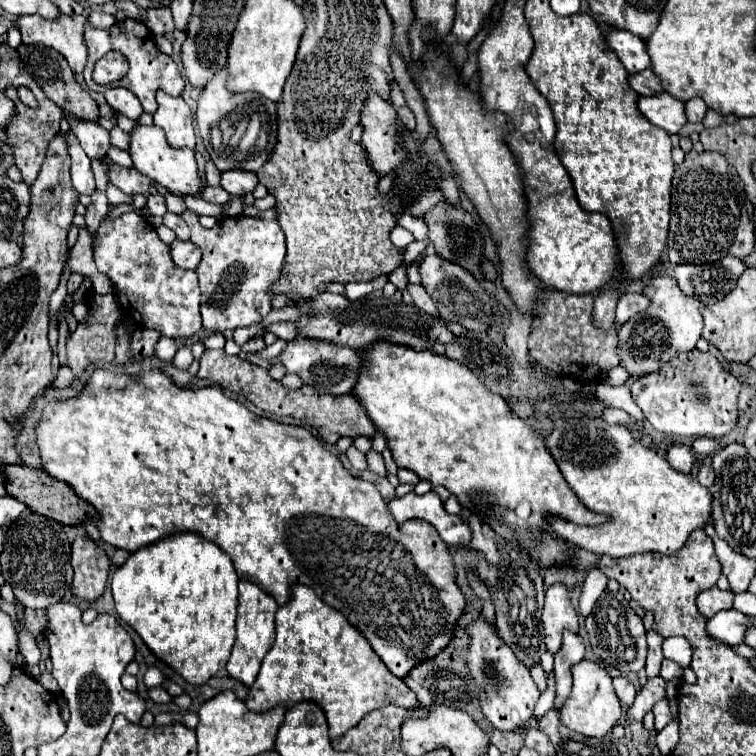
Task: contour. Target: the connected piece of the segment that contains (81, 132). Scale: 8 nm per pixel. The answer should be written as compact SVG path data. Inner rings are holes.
M66 114L66 118L70 120L70 130L78 136L78 142L84 148L84 152L88 154L88 158L90 160L104 160L108 154L108 148L110 148L108 132L96 122L74 120L68 114Z

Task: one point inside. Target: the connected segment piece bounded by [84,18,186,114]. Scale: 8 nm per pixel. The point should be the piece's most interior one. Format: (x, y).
(150, 70)

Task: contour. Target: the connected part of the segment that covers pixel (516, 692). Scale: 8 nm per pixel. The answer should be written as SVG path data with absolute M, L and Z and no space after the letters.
M480 616L470 628L470 648L468 648L468 668L482 686L482 712L498 730L516 730L522 728L530 718L532 710L540 698L540 692L530 678L528 668L510 652L506 644L496 634L496 628L490 626L484 616Z

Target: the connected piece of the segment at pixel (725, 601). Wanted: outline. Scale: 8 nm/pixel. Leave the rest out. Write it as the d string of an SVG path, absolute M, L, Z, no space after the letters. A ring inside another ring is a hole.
M714 586L714 588L704 590L702 594L698 594L698 610L706 618L712 618L716 612L732 608L732 600L734 600L734 592L720 590L718 586Z

